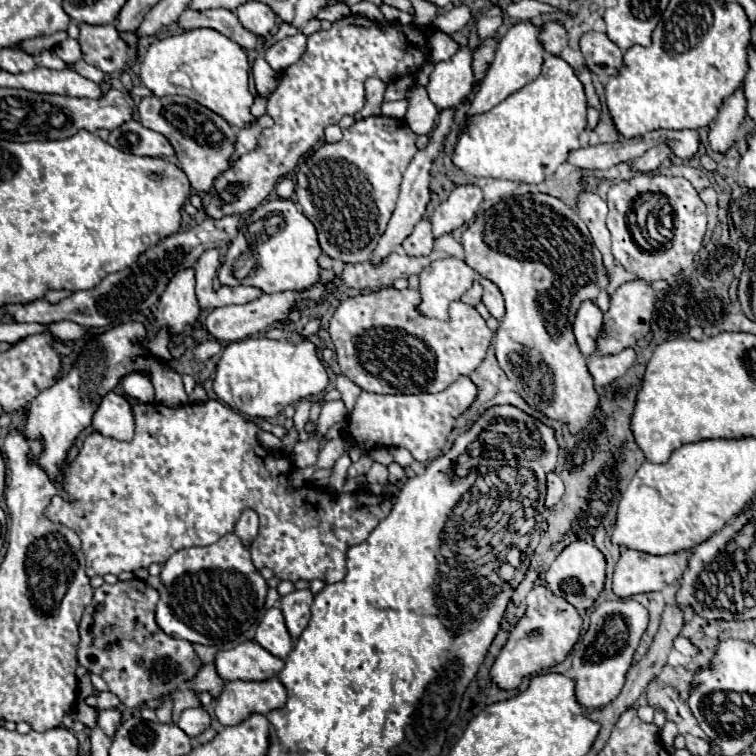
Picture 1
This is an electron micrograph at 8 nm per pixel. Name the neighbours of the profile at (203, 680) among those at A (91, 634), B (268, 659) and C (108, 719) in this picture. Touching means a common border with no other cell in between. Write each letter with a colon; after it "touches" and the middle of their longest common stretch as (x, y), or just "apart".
A: touches (196, 674)
B: touches (217, 672)
C: apart

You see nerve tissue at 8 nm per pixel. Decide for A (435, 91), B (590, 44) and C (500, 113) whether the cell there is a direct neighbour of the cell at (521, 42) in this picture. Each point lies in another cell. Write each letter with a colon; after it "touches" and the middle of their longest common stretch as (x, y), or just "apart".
A: touches (473, 91)
B: apart
C: touches (513, 91)

